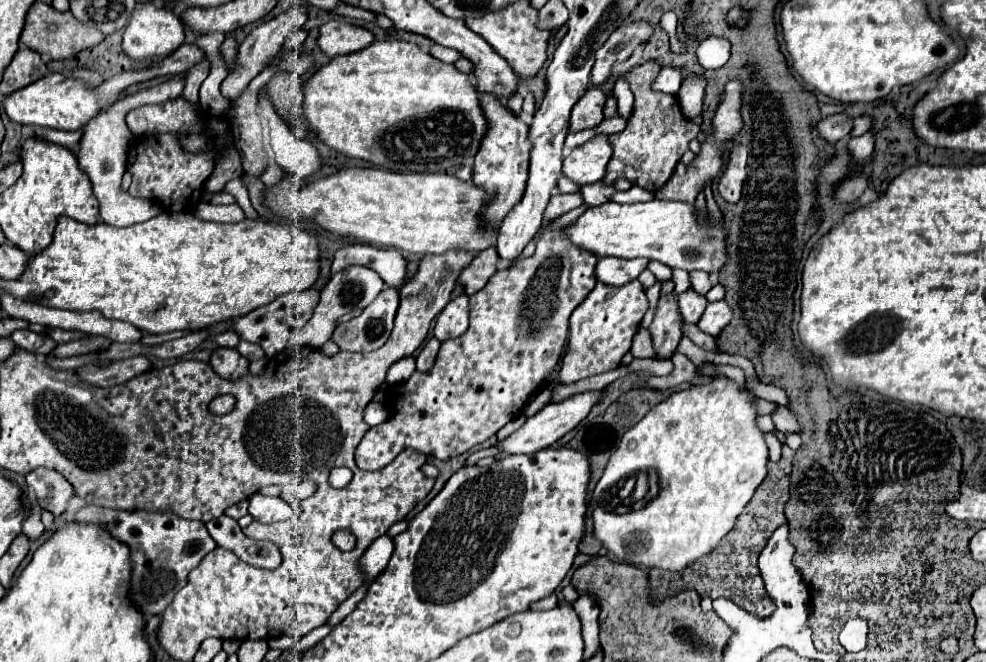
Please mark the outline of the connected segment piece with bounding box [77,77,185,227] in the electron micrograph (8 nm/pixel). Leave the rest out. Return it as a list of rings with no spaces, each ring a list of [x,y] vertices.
[[[169,79],[165,83],[159,83],[155,87],[149,89],[141,89],[129,97],[119,99],[117,103],[113,103],[107,111],[99,113],[95,119],[91,119],[85,127],[83,127],[83,137],[79,141],[79,151],[77,151],[77,161],[81,171],[87,173],[93,191],[97,193],[99,205],[101,205],[101,219],[107,225],[113,227],[129,227],[135,223],[143,223],[149,221],[151,217],[161,213],[161,205],[155,201],[147,201],[147,199],[135,199],[131,197],[127,191],[121,189],[121,177],[125,173],[125,157],[127,157],[127,145],[131,139],[131,133],[125,127],[125,113],[147,104],[165,103],[171,99],[181,97],[185,87],[185,79]]]

